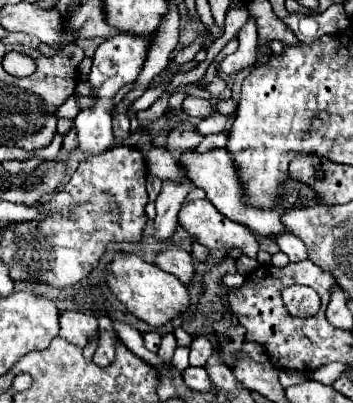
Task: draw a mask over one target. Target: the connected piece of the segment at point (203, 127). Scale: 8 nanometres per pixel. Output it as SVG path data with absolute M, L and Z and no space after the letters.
M212 108L212 116L198 122L198 132L204 134L204 136L214 134L214 132L224 132L226 130L226 120L228 120L228 116L224 116L224 114L220 114L218 110Z

